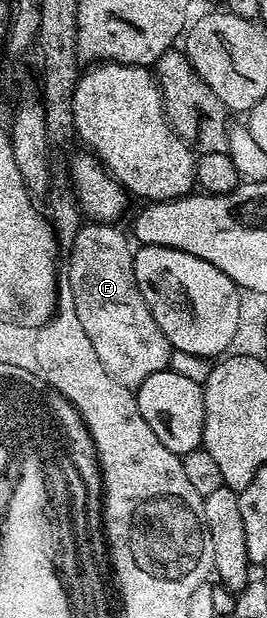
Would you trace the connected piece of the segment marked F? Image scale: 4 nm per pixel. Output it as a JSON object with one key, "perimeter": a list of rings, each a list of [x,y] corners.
{"perimeter":[[[83,222],[80,233],[76,233],[76,241],[72,241],[68,248],[68,274],[72,281],[72,297],[76,301],[76,317],[80,317],[84,333],[88,333],[88,341],[92,341],[96,357],[100,357],[100,365],[104,365],[104,369],[108,369],[108,373],[112,373],[120,385],[137,389],[147,377],[152,377],[152,373],[160,373],[169,368],[172,348],[168,337],[160,333],[160,325],[156,325],[148,305],[144,305],[144,297],[140,297],[134,272],[135,248],[130,247],[128,235],[127,239],[114,223]]]}

